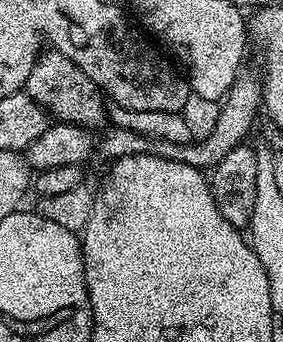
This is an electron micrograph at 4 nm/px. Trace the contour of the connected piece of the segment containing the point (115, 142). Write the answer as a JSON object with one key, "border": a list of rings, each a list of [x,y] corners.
{"border":[[[247,73],[236,76],[234,85],[228,90],[220,103],[220,112],[216,128],[204,139],[196,139],[187,143],[175,143],[174,141],[162,141],[152,139],[142,133],[134,133],[130,129],[109,126],[104,130],[96,130],[90,127],[79,127],[69,123],[53,122],[34,145],[30,145],[26,152],[26,162],[33,172],[46,169],[58,169],[58,165],[89,165],[88,163],[104,163],[111,165],[122,157],[134,157],[135,155],[157,155],[170,161],[185,163],[191,167],[211,169],[230,153],[230,149],[241,146],[244,139],[252,131],[256,123],[256,114],[262,111],[262,83]]]}

